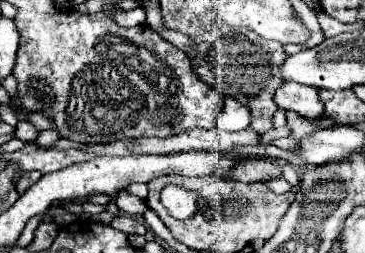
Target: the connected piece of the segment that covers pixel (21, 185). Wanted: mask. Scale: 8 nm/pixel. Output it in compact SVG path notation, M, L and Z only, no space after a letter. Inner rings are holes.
M30 171L30 173L24 173L18 181L16 181L16 189L20 191L20 193L24 193L32 183L36 183L38 179L40 179L42 175L38 173L38 171Z

